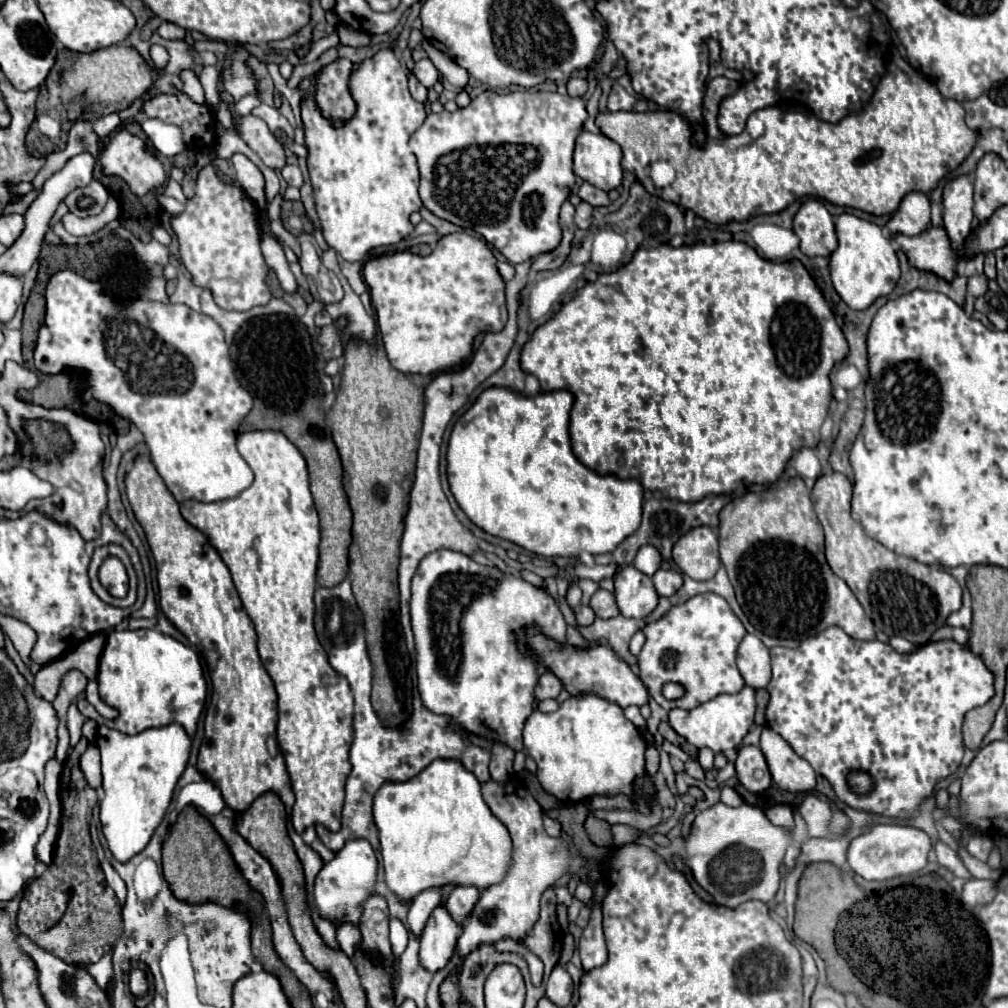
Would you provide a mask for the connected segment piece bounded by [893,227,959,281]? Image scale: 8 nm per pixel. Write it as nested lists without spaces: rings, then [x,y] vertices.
[[[927,227],[917,237],[895,235],[893,237],[907,253],[909,261],[921,271],[933,271],[939,277],[951,281],[957,269],[957,255],[951,249],[949,237],[941,227]]]

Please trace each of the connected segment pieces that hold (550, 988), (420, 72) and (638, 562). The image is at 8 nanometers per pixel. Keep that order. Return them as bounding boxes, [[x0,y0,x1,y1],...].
[[547,965,573,1007],[413,59,439,89],[633,545,663,577]]

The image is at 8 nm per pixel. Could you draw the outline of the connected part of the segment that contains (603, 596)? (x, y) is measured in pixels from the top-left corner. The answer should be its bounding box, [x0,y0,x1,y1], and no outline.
[589,589,619,619]

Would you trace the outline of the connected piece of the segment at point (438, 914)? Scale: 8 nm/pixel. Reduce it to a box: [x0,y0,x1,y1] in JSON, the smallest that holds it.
[419,907,459,973]

